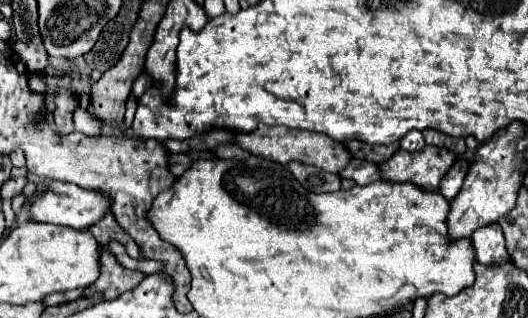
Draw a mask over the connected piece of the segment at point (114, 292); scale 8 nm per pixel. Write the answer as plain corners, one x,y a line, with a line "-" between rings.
105,248
101,254
101,276
93,286
87,288
85,294
91,296
91,292
103,292
105,300
113,300
119,298
123,292
129,292
131,288
139,286
143,278
145,278
143,272
121,266
117,262
117,256

